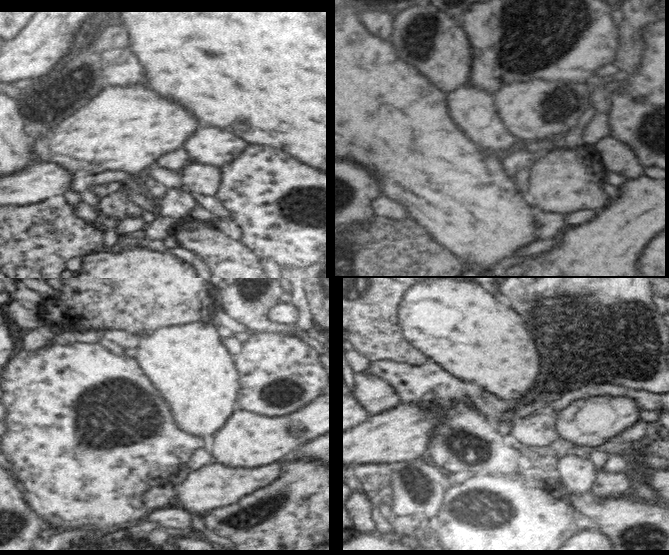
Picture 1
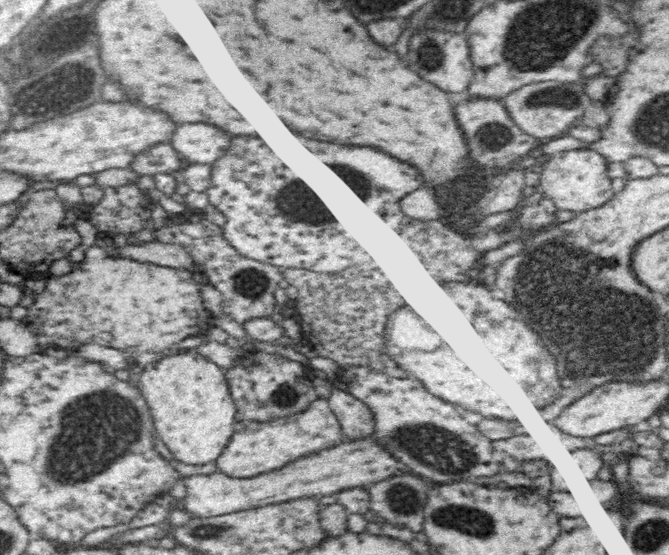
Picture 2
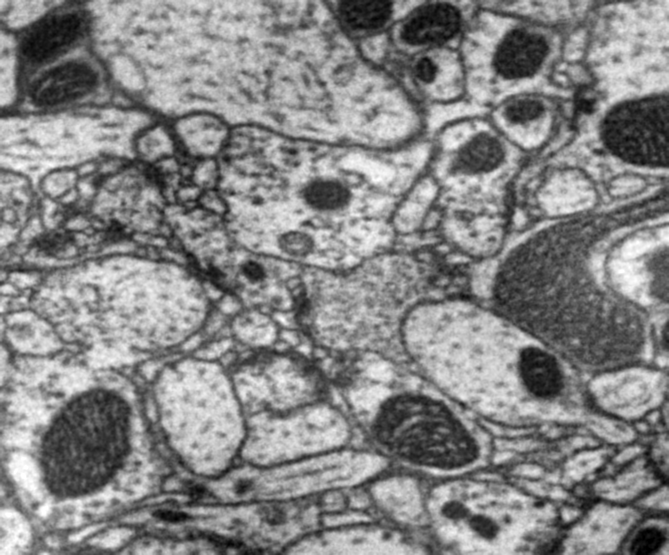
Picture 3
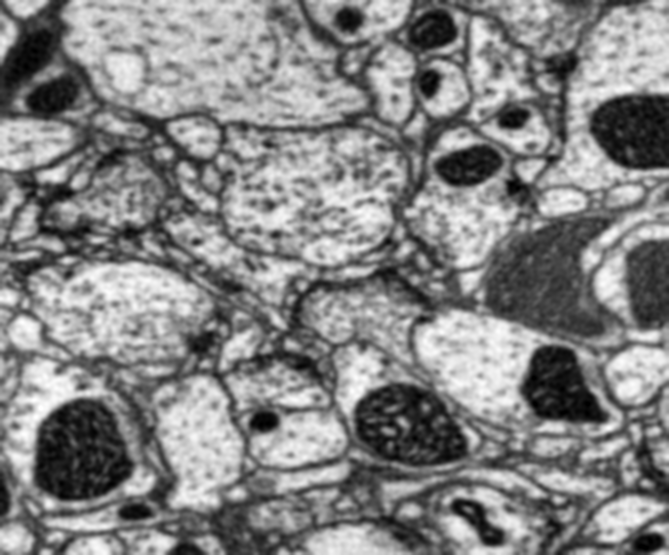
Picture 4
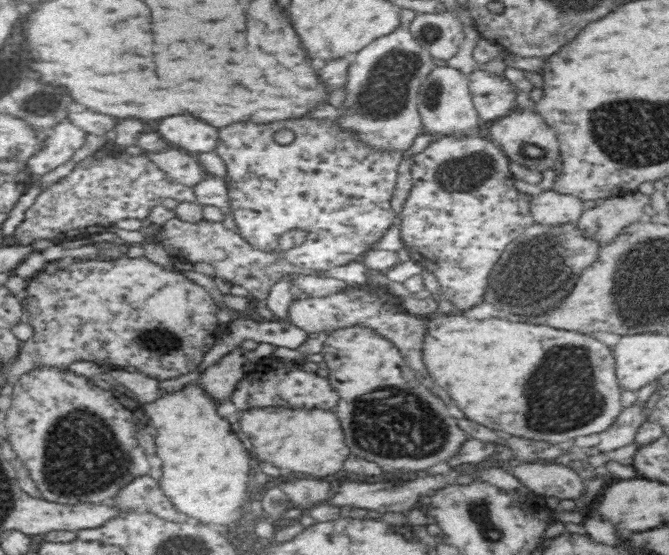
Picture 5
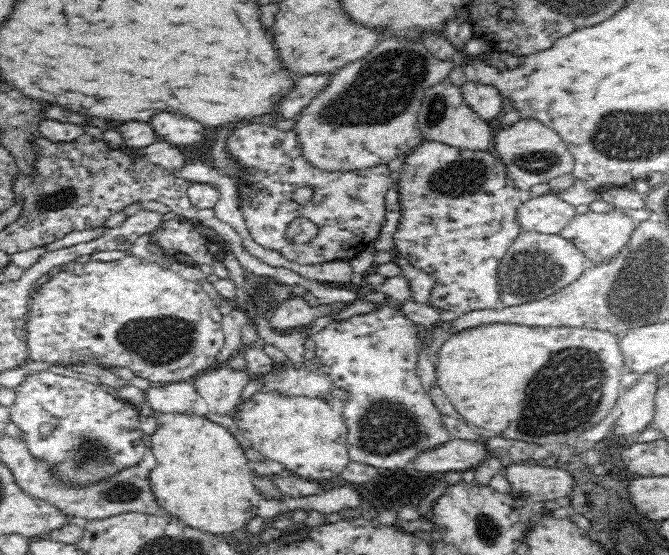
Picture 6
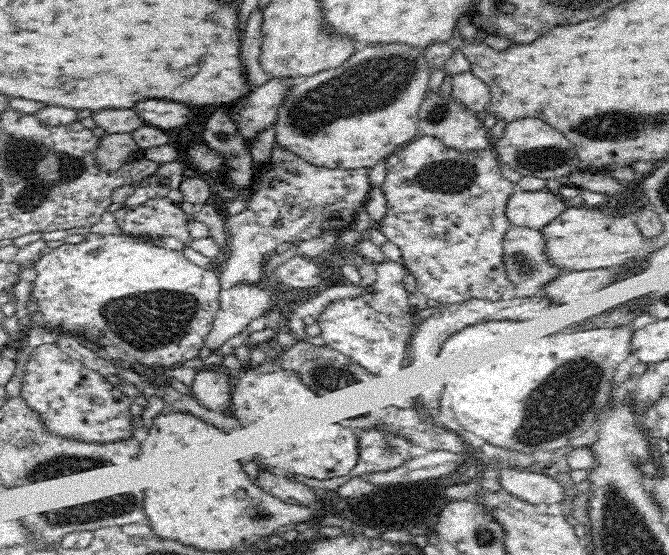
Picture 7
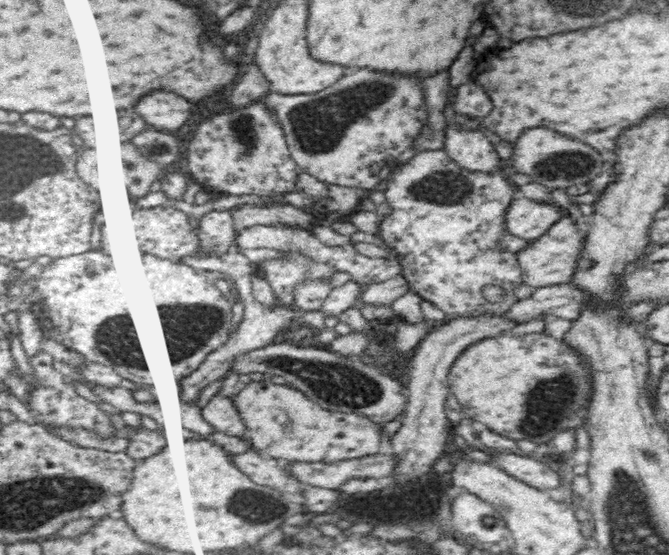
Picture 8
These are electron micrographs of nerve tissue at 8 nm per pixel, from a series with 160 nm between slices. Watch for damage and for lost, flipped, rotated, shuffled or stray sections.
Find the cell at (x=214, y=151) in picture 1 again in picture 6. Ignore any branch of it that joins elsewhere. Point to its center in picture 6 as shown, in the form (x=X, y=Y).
(x=177, y=130)

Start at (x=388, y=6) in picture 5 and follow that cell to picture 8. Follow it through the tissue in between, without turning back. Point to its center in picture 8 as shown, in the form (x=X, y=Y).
(x=281, y=57)

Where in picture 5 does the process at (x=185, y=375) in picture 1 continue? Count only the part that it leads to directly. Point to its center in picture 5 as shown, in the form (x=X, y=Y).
(x=205, y=468)

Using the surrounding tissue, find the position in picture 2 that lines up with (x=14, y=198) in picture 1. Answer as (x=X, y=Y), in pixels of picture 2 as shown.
(x=9, y=197)

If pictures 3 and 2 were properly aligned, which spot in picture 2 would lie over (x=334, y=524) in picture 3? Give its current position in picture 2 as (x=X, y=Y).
(x=325, y=531)

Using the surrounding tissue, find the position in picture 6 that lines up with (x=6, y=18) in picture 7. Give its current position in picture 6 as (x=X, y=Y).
(x=8, y=25)

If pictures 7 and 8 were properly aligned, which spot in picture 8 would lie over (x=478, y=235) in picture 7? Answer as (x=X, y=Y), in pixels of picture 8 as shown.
(x=488, y=241)

